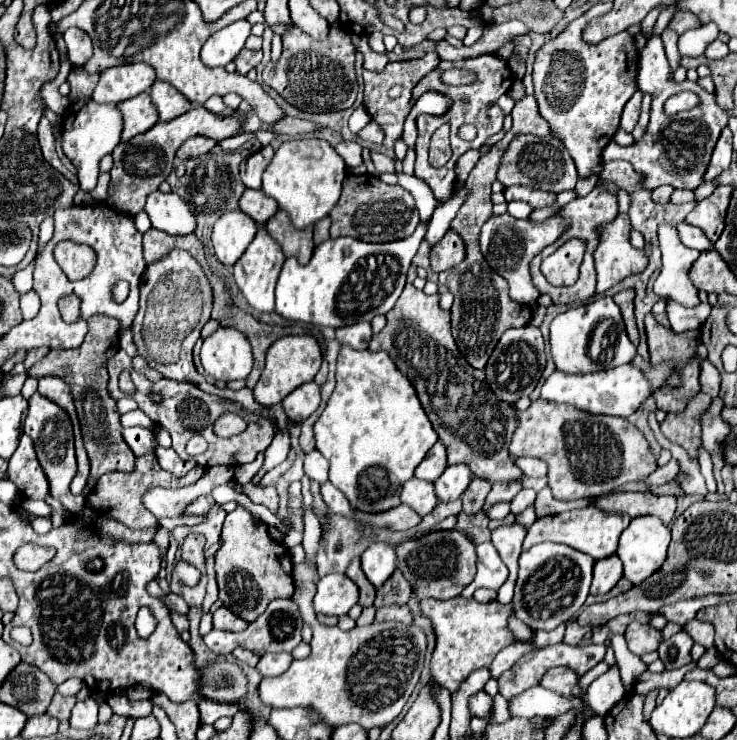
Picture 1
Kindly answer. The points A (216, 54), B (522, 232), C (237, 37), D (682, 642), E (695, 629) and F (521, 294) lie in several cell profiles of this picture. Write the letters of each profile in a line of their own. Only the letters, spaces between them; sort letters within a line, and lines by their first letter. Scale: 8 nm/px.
A C
B F
D
E

